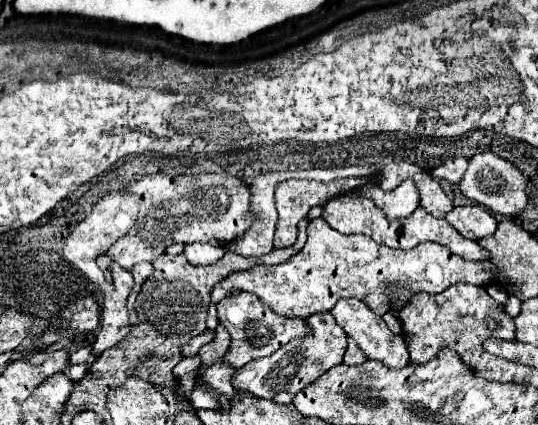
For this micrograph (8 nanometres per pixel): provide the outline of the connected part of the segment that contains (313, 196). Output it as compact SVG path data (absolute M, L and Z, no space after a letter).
M348 177L348 179L336 179L336 181L330 181L330 183L318 183L318 181L300 181L300 179L288 179L284 183L280 183L276 187L276 195L274 195L274 201L276 201L276 211L278 211L278 221L276 221L276 233L274 233L274 247L276 249L282 249L282 247L290 247L294 245L296 241L296 225L298 221L308 215L308 211L316 205L320 205L322 201L328 201L328 199L334 199L342 193L350 193L354 189L360 189L364 187L366 183L374 181L372 177Z

